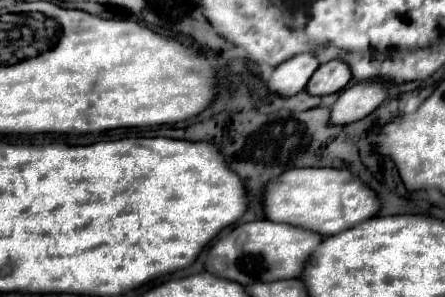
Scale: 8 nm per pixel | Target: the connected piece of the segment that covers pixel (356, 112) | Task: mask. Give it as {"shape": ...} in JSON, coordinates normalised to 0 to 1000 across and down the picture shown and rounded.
{"shape":[[[793,279],[775,300],[753,354],[744,360],[739,414],[780,421],[825,394],[834,374],[852,360],[852,347],[870,327],[865,279]]]}

